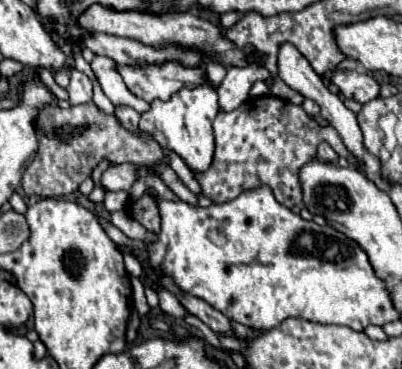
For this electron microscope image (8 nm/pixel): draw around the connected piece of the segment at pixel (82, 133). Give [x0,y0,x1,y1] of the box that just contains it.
[22,102,198,206]

